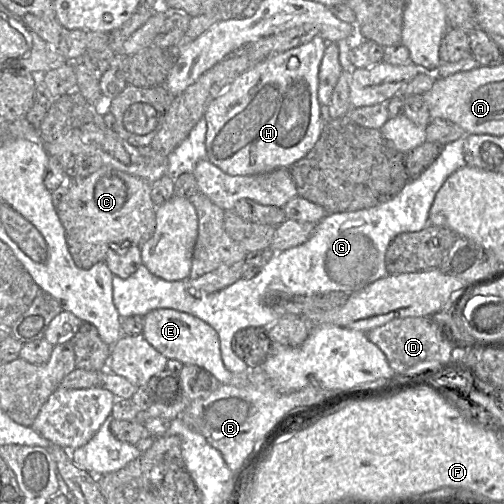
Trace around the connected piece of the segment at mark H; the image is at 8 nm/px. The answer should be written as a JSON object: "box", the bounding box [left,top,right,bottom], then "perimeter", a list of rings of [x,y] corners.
{"box":[204,35,327,175],"perimeter":[[[317,35],[306,44],[269,56],[238,76],[213,99],[204,114],[207,123],[206,158],[229,175],[255,175],[289,169],[306,156],[323,129],[318,76],[326,47],[327,42]]]}

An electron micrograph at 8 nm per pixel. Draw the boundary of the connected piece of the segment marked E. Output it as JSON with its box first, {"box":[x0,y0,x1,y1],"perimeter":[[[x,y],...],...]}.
{"box":[143,309,249,387],"perimeter":[[[155,309],[144,317],[143,336],[168,360],[174,359],[184,365],[196,365],[210,372],[221,384],[245,387],[249,384],[249,372],[229,371],[221,358],[220,339],[217,331],[202,319],[175,309]]]}

